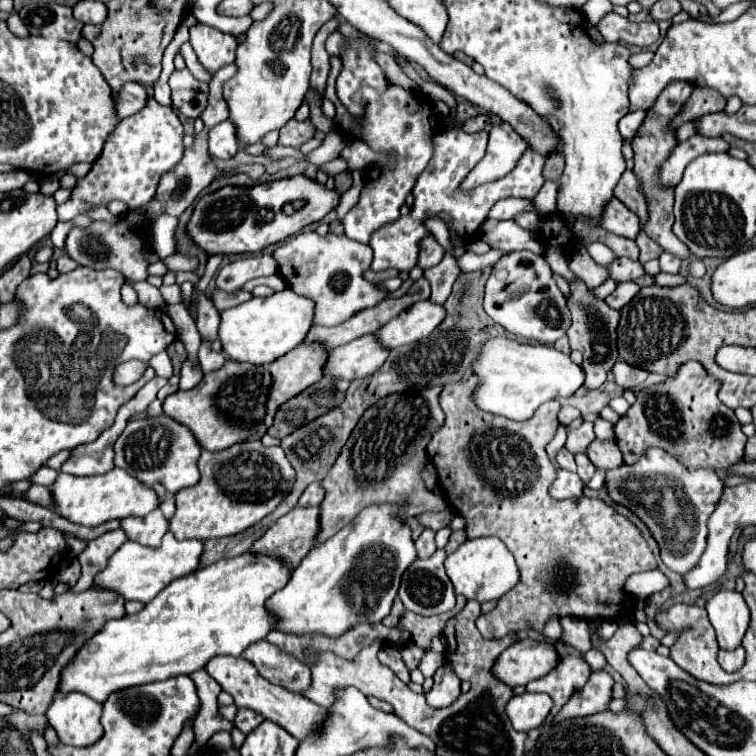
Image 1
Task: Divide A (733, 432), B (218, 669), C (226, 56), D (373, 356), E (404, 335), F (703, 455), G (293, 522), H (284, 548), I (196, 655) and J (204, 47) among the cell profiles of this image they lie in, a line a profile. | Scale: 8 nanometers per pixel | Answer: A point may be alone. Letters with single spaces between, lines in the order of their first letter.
A F
B
C J
D
E
G H
I

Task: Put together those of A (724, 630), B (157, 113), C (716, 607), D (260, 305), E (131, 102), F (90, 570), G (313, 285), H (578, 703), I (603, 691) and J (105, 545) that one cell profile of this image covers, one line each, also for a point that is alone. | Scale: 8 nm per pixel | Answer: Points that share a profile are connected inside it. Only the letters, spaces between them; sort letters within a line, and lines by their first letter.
A C
B
D
E
F J
G
H I

